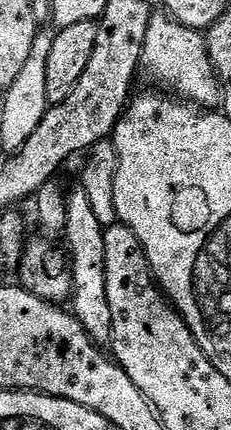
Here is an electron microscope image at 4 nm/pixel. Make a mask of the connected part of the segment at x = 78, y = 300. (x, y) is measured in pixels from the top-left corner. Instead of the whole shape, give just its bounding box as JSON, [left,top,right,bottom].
[64,188,112,344]

